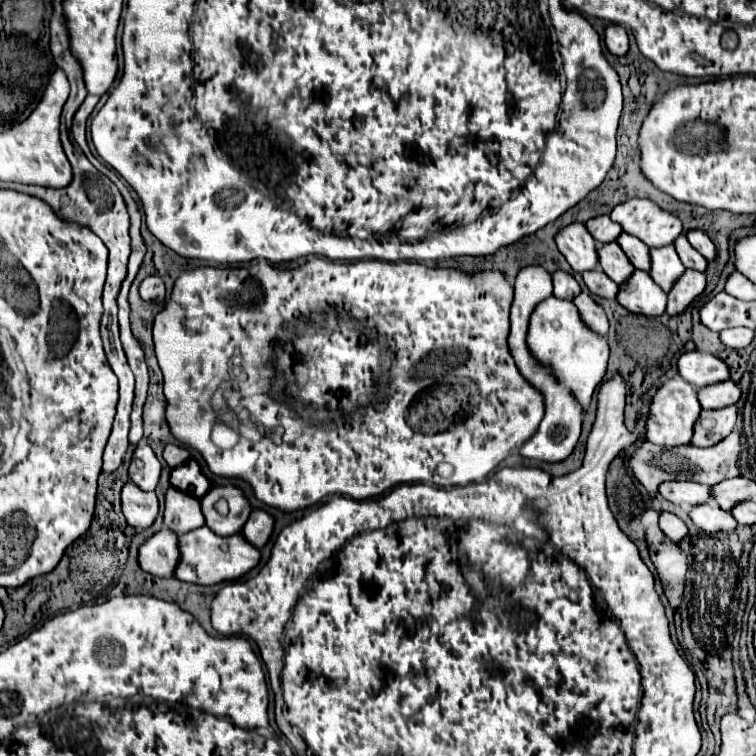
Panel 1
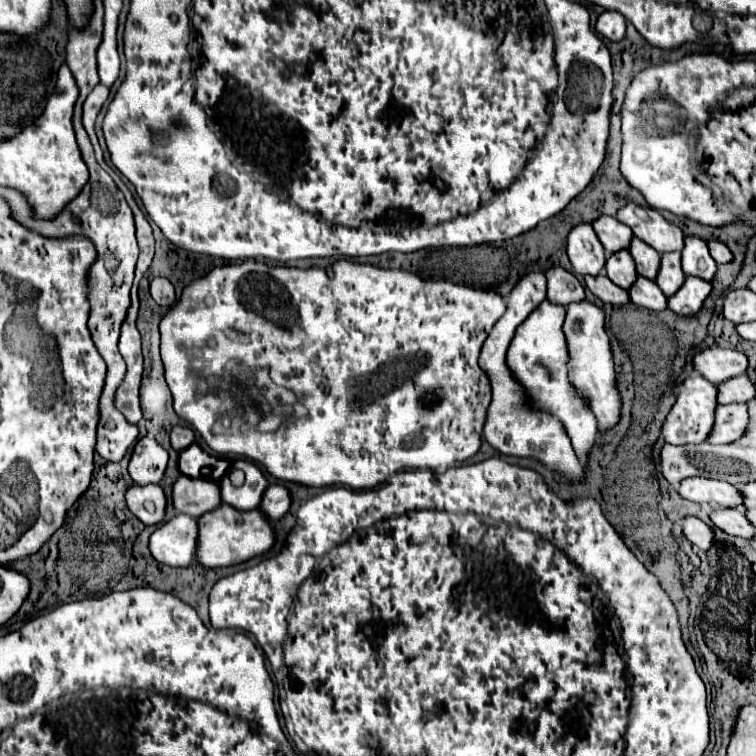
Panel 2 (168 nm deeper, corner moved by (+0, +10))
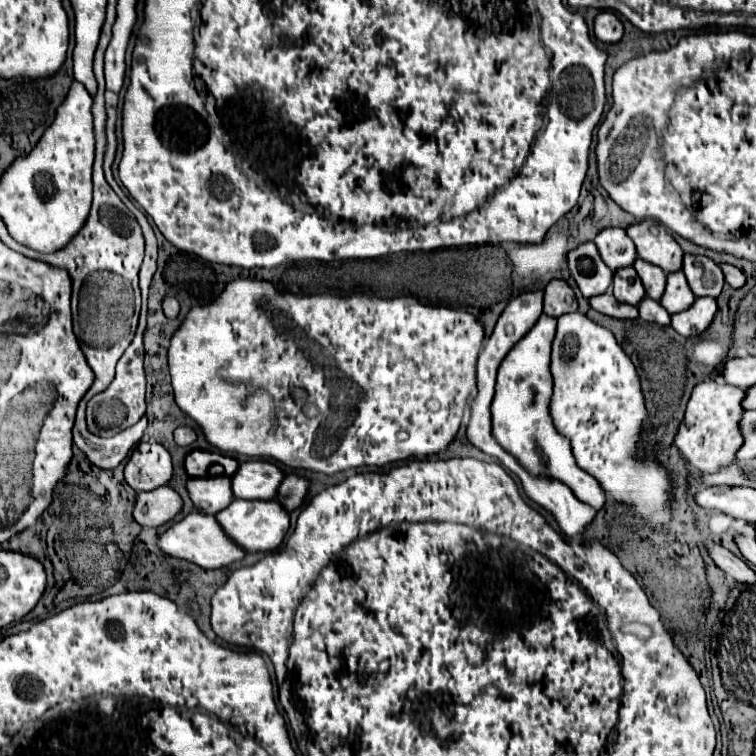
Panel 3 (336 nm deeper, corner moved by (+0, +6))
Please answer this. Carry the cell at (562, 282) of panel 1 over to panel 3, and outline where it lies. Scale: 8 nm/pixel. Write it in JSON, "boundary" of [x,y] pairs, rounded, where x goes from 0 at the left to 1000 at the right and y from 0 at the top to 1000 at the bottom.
{"boundary":[[[743,368],[728,370],[720,389],[720,415],[738,421],[749,413],[762,413],[762,410],[765,410],[765,397],[754,376]]]}

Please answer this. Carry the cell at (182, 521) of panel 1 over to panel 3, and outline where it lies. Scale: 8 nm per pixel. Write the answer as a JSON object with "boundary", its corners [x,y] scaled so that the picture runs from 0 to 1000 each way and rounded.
{"boundary":[[[302,630],[251,632],[246,640],[246,648],[249,648],[249,656],[262,677],[288,680],[307,664]]]}

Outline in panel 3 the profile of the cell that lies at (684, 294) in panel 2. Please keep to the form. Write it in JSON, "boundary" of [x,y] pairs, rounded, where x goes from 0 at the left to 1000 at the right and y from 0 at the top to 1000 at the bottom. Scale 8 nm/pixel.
{"boundary":[[[937,392],[921,394],[915,407],[889,415],[886,429],[902,444],[923,444],[926,439],[931,439],[937,434],[947,410],[950,410],[950,405],[947,405],[944,394],[937,394]]]}

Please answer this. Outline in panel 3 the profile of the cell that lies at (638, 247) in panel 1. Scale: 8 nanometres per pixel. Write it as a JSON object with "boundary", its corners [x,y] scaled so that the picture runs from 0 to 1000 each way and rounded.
{"boundary":[[[841,341],[839,354],[841,354],[847,370],[852,373],[854,389],[865,397],[873,397],[878,378],[881,378],[881,360],[876,360],[876,354],[870,354],[854,344],[847,344],[847,341]]]}

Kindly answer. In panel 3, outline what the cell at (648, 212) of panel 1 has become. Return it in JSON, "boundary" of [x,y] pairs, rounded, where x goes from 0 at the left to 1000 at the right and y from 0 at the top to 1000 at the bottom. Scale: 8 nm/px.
{"boundary":[[[849,291],[828,302],[839,317],[844,339],[860,349],[873,352],[878,360],[894,360],[902,354],[902,328],[889,310],[865,291]]]}

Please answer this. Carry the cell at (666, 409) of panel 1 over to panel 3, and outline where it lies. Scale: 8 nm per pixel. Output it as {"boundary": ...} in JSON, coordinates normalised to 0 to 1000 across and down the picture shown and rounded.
{"boundary":[[[931,503],[918,511],[915,524],[907,537],[905,556],[897,563],[892,587],[902,598],[902,603],[929,624],[950,624],[955,616],[971,608],[974,593],[981,587],[981,577],[976,571],[976,556],[981,548],[981,524],[984,516],[950,508],[944,503]]]}

